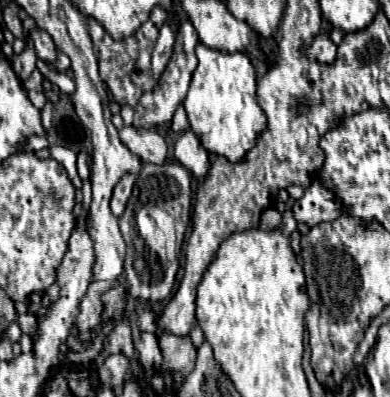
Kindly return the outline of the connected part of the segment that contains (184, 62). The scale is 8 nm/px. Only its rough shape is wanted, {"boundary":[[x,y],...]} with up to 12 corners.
{"boundary":[[183,20],[165,72],[135,104],[133,126],[171,122],[197,68],[195,28]]}

